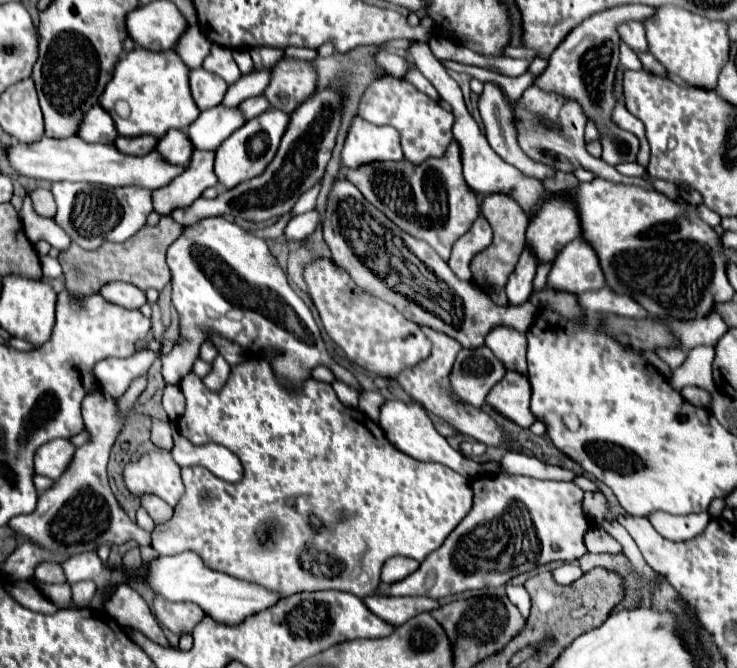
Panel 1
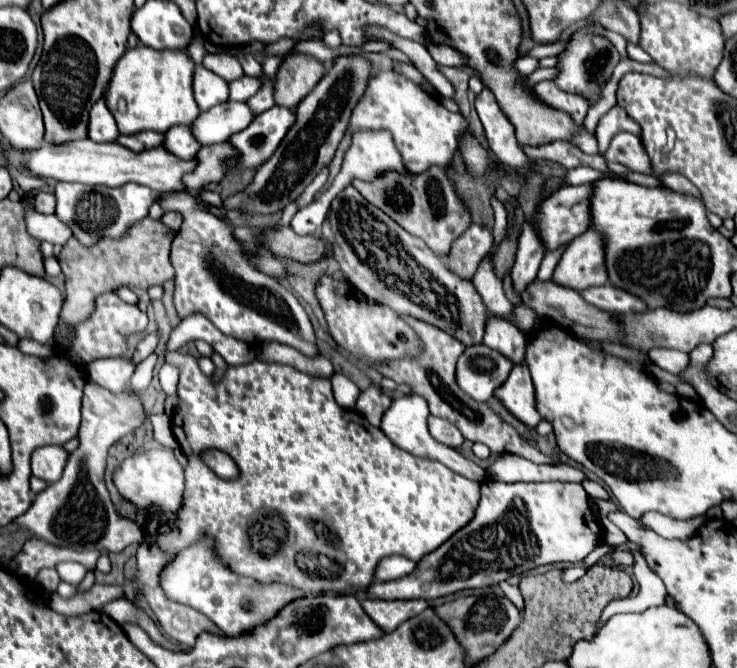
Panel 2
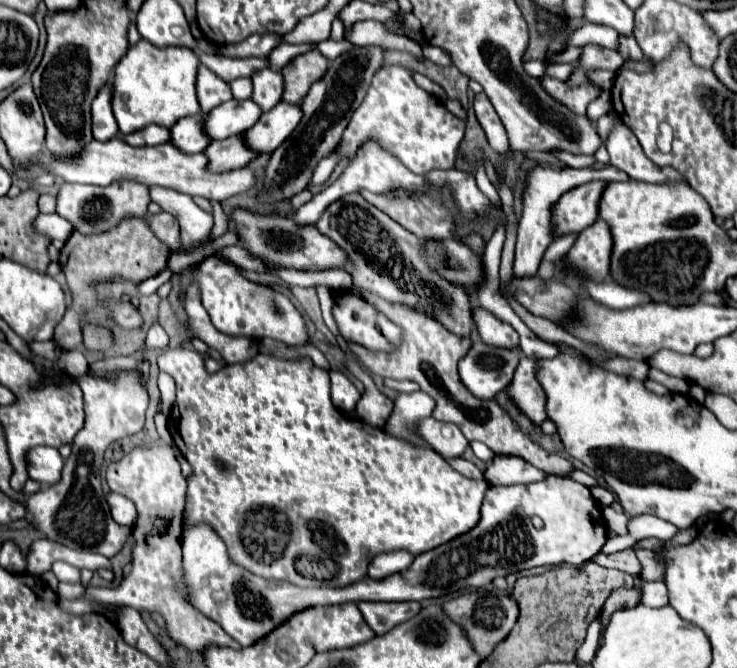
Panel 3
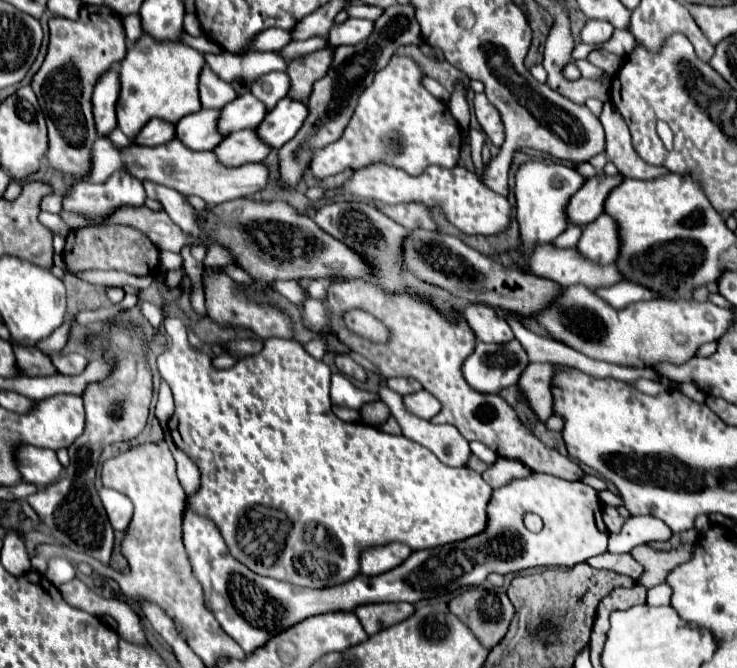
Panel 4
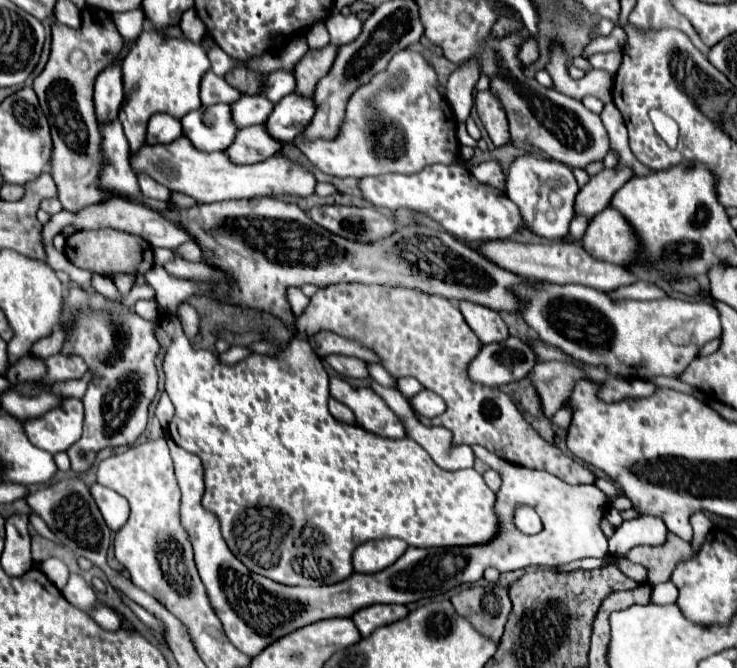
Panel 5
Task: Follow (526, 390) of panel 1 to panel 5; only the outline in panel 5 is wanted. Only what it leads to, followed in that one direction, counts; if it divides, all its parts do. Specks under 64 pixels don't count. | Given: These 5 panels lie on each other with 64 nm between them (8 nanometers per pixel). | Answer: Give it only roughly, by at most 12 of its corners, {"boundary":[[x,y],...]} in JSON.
{"boundary":[[560,360],[538,362],[530,376],[544,412],[570,400],[584,370]]}

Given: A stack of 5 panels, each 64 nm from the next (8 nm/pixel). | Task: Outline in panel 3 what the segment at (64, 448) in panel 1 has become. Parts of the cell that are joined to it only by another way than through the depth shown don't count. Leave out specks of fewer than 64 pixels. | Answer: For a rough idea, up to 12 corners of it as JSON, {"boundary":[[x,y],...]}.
{"boundary":[[56,448],[26,454],[28,478],[42,486],[60,480],[64,460]]}

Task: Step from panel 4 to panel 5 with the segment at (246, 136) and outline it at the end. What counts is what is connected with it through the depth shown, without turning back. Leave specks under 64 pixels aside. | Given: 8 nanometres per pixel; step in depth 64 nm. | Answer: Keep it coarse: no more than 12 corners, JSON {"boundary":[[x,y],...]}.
{"boundary":[[266,124],[242,128],[226,152],[236,164],[266,160],[282,144]]}

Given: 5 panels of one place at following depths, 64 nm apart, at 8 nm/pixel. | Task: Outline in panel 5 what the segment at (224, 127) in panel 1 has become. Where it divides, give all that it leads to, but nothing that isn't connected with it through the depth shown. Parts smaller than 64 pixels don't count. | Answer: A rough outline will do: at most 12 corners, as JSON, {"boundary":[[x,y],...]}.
{"boundary":[[242,96],[232,104],[236,126],[264,124],[274,104],[266,96]]}

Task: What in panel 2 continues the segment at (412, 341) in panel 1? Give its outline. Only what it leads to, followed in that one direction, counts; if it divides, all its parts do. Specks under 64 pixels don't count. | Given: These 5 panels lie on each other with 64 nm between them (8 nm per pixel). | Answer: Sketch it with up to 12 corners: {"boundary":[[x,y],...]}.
{"boundary":[[326,272],[316,296],[336,344],[372,364],[416,356],[392,308]]}

